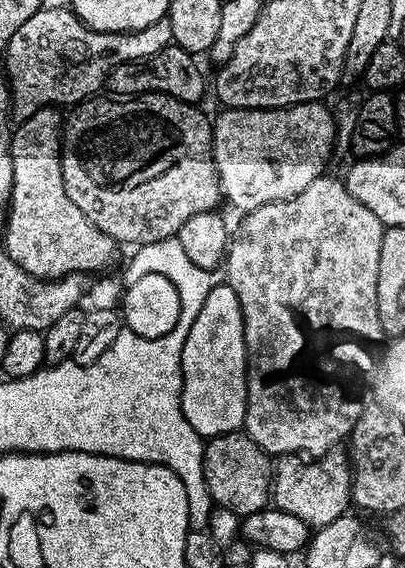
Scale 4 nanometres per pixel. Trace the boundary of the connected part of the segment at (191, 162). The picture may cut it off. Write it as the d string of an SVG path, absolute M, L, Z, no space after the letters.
M138 94L135 96L107 96L100 98L93 96L71 107L72 115L65 117L62 122L62 137L60 140L60 163L62 164L62 184L66 184L66 196L82 208L84 217L92 225L97 226L106 236L110 236L118 244L132 242L133 247L145 246L158 240L177 237L179 229L186 220L199 213L215 211L219 202L222 202L220 193L220 177L216 171L216 159L212 156L212 132L213 123L199 109L199 105L191 102L183 102L177 98L171 98L169 94Z

